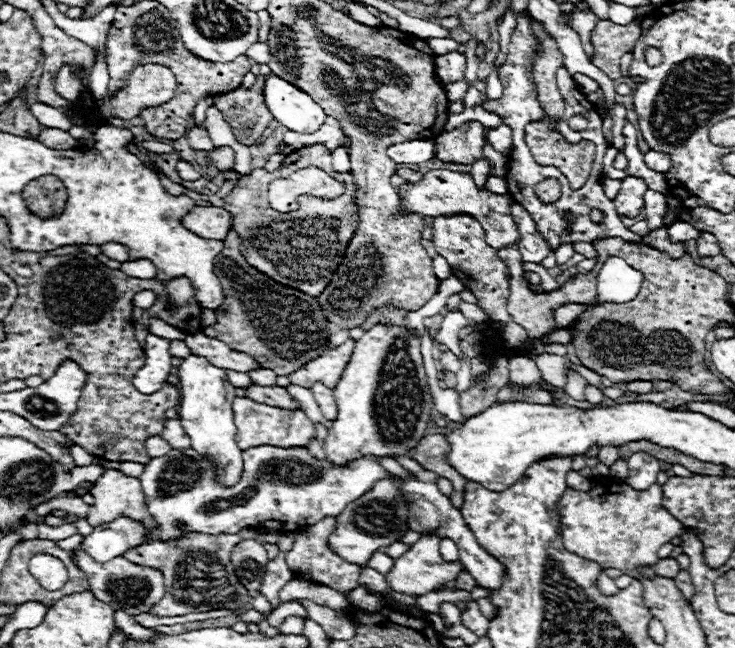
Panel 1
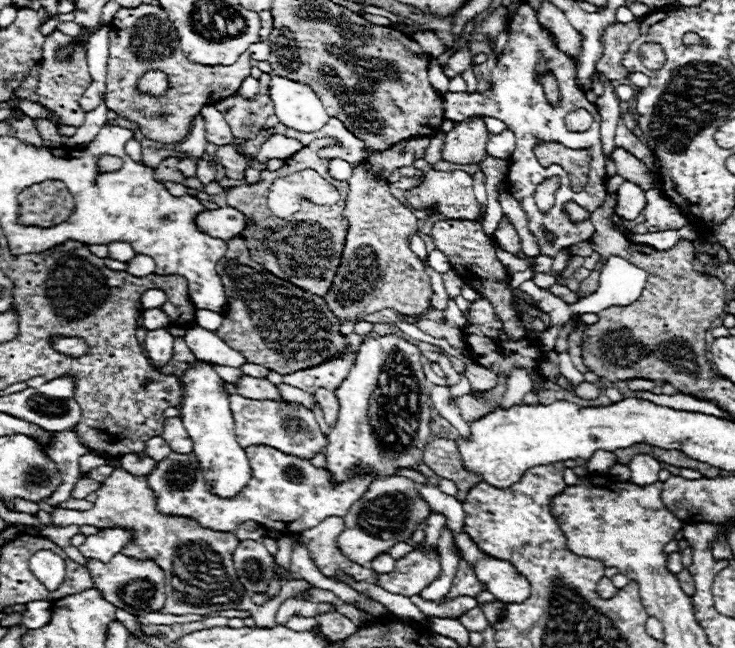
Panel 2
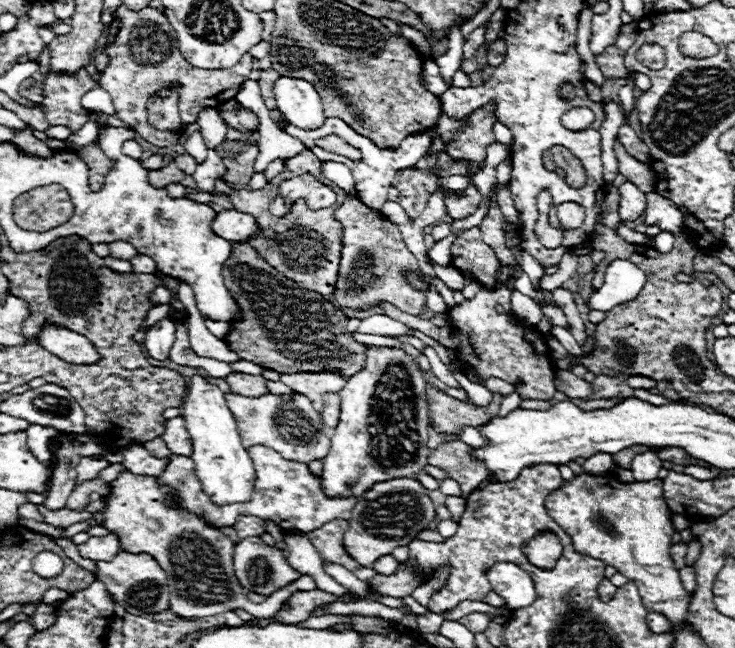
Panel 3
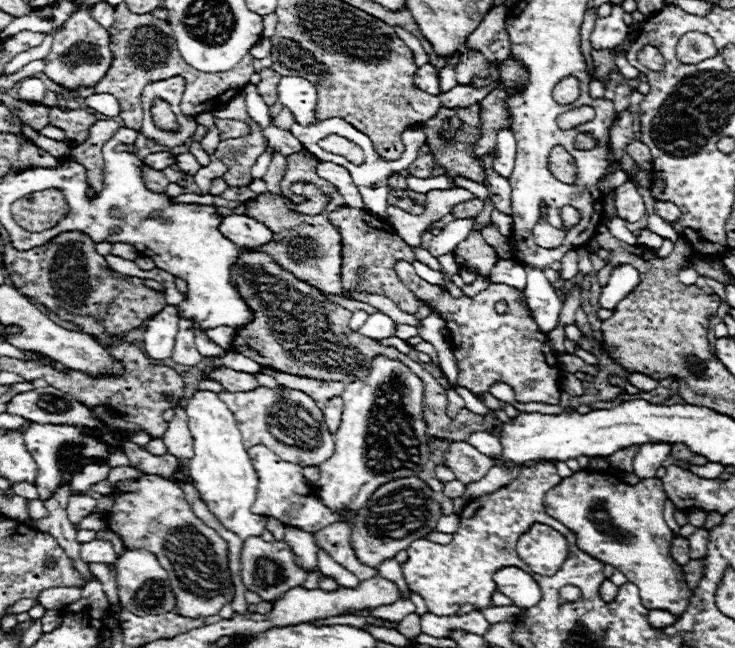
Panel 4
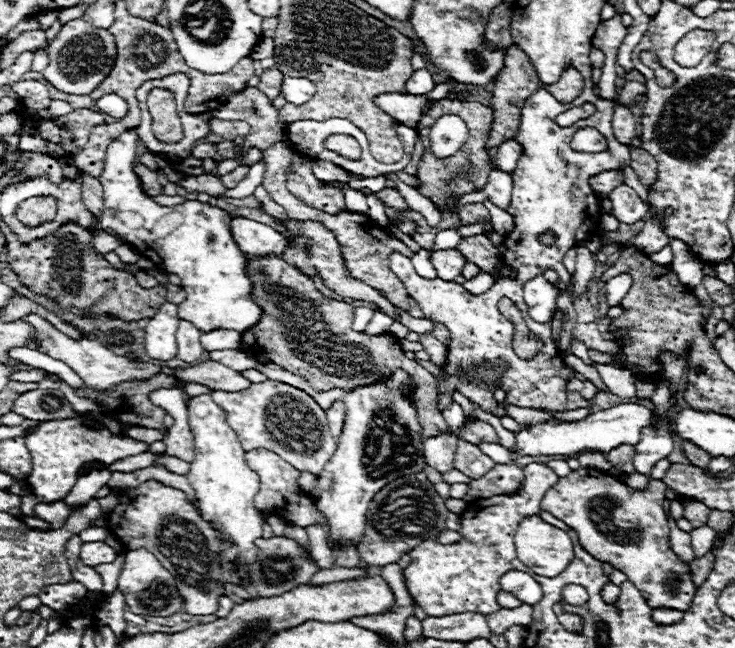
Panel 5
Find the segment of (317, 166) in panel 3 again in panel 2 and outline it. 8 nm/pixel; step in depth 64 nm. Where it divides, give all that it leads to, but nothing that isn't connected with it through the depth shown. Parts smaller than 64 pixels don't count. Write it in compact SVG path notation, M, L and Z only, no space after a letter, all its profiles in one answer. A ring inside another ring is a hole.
M326 138L316 140L310 146L296 152L292 158L288 158L284 162L284 168L276 172L260 170L260 182L256 184L244 182L226 192L228 206L232 206L234 210L240 210L242 214L248 214L248 226L244 228L244 240L252 254L252 260L260 262L270 274L276 274L278 278L294 282L302 290L316 294L316 296L324 296L328 292L328 288L332 286L336 268L340 264L340 258L342 258L342 250L344 250L344 242L348 234L348 222L342 214L346 206L346 198L342 196L340 202L334 206L316 206L312 202L302 202L300 212L288 218L276 218L268 210L266 192L268 192L268 186L276 178L284 178L292 172L300 172L310 166L328 166L330 160L324 160L318 156L318 150L324 146L328 146Z

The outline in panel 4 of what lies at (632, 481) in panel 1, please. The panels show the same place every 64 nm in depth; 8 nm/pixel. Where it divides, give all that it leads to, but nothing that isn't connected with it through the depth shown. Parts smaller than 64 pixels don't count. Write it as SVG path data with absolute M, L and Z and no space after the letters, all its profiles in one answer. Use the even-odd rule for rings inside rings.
M660 442L660 444L642 444L640 452L634 458L634 474L642 480L654 478L656 470L662 466L662 462L670 454L670 444Z

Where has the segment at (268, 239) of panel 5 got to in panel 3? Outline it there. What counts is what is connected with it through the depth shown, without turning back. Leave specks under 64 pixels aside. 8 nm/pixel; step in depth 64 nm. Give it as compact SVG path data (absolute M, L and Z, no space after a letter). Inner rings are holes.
M234 208L222 210L212 220L212 232L220 234L220 238L228 238L230 242L246 242L256 232L256 220Z

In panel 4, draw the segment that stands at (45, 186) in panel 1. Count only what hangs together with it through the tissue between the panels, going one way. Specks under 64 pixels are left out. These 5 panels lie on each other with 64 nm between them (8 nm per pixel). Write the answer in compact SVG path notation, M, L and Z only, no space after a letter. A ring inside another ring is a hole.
M52 188L16 200L12 204L12 214L24 230L48 230L68 214L68 204L62 190Z

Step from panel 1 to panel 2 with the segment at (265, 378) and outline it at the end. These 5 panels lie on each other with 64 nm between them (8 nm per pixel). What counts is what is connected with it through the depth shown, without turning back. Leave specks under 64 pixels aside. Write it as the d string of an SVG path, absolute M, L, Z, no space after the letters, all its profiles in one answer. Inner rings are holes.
M244 364L242 368L240 368L244 374L248 374L248 376L254 376L254 378L266 378L268 374L270 374L270 370L268 368L264 368L264 366L258 366L258 364Z

